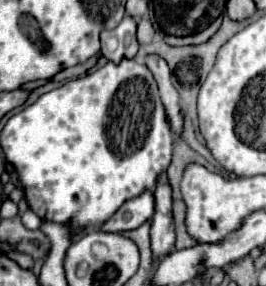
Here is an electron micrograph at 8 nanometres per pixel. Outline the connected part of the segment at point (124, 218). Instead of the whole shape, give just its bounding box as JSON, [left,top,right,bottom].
[101,191,155,233]

